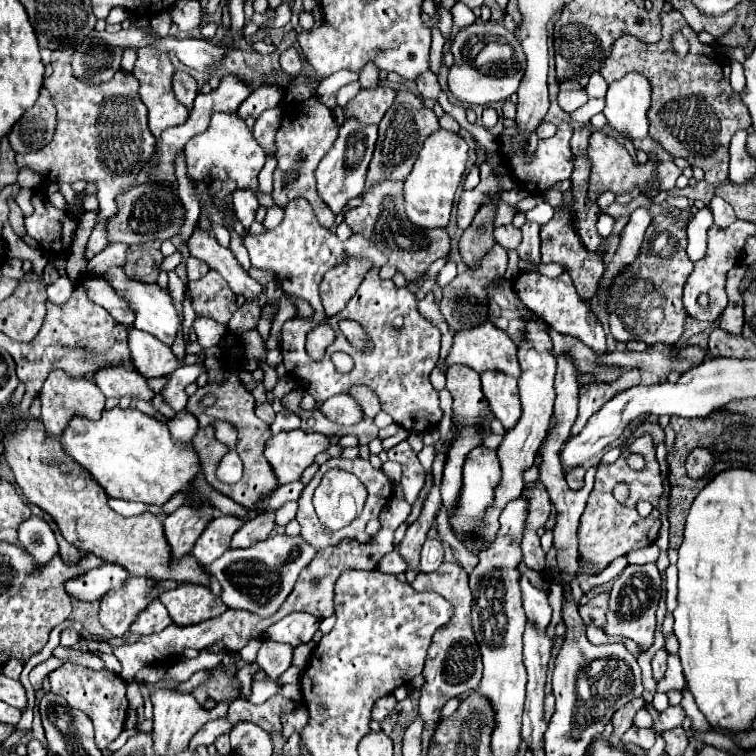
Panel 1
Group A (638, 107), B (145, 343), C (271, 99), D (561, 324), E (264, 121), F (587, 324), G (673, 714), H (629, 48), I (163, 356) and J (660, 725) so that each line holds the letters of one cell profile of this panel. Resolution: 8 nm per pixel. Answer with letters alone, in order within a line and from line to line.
A
B I
C
D F
E
G J
H

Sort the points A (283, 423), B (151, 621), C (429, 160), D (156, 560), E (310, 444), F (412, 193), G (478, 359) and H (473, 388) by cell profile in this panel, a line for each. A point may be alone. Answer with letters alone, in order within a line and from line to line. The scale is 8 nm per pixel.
A
B
C F
D
E
G
H

